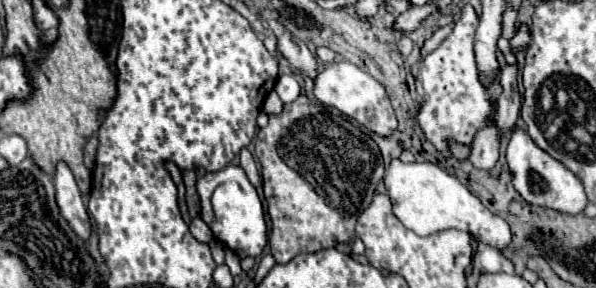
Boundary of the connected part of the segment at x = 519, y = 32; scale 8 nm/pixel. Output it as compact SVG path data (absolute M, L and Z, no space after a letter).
M526 23L518 25L516 31L514 31L514 37L510 39L510 49L514 55L518 55L520 51L524 51L532 41L532 33L530 33L530 27Z

